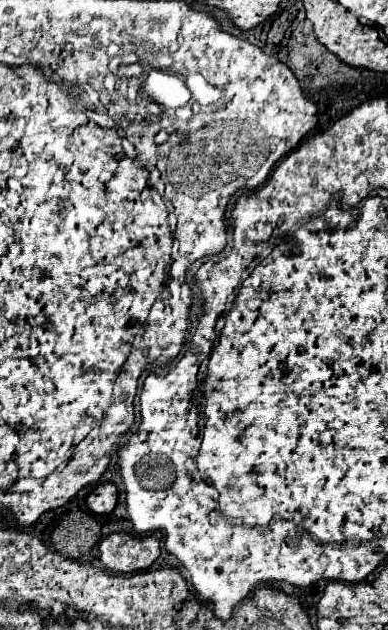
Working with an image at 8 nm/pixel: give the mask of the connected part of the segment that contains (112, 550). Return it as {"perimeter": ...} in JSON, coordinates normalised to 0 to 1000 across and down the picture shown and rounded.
{"perimeter":[[[284,846],[253,865],[258,890],[299,910],[351,910],[381,903],[412,881],[412,846],[345,852],[330,846]]]}

